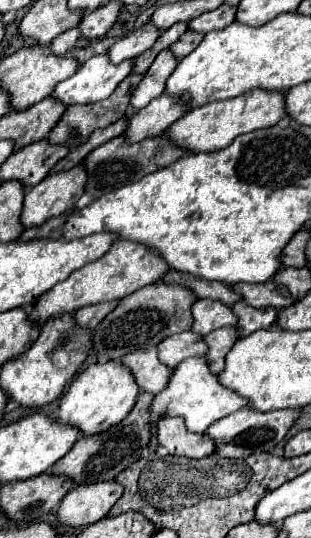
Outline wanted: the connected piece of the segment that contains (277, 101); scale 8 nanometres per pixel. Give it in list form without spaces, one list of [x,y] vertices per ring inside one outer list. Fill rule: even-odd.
[[[250,91],[250,95],[240,95],[238,99],[226,99],[226,103],[210,103],[210,107],[198,107],[198,111],[186,113],[176,121],[168,133],[174,143],[188,147],[194,153],[218,151],[232,143],[234,137],[250,133],[254,129],[264,129],[276,125],[286,117],[286,93],[282,91]]]

